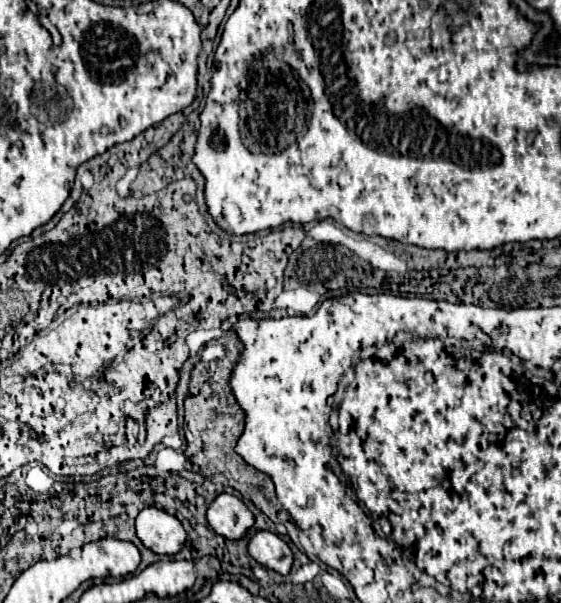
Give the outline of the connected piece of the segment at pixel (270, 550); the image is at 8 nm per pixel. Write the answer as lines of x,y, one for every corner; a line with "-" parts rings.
256,531
256,535
250,539
248,551
266,569
278,571
282,575
288,575
292,569
294,563
292,549
270,531

